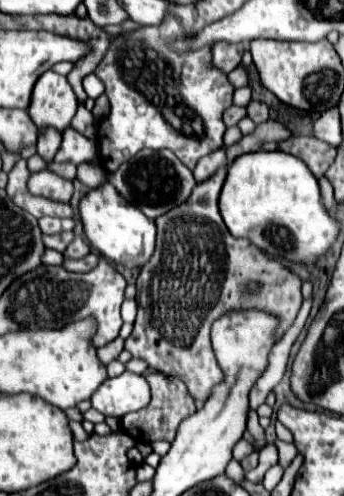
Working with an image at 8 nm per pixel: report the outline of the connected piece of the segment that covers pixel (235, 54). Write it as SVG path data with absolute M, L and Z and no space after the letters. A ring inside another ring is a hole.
M217 42L217 44L213 46L213 64L215 64L217 68L221 68L223 72L229 74L231 70L235 70L235 68L241 64L243 52L245 52L243 42L239 42L239 44Z

